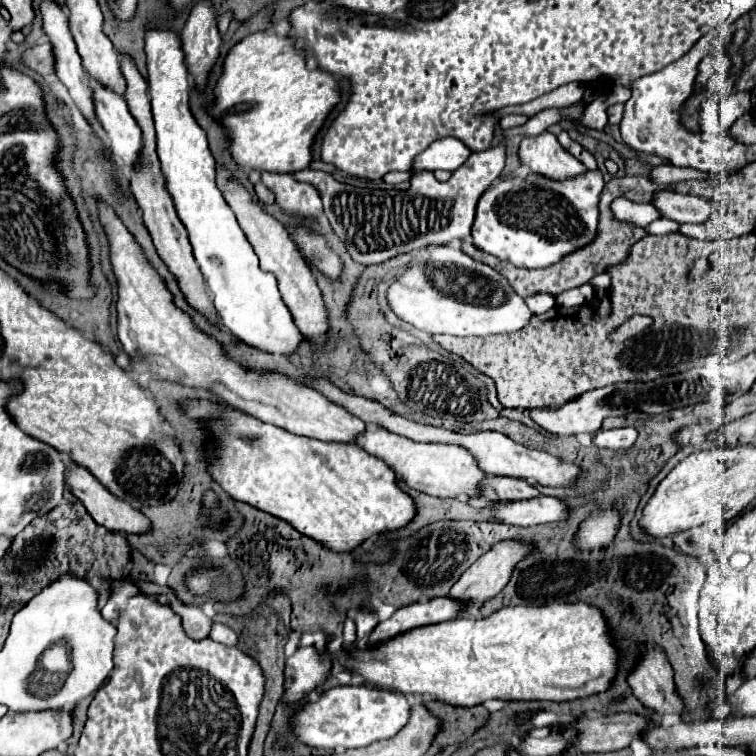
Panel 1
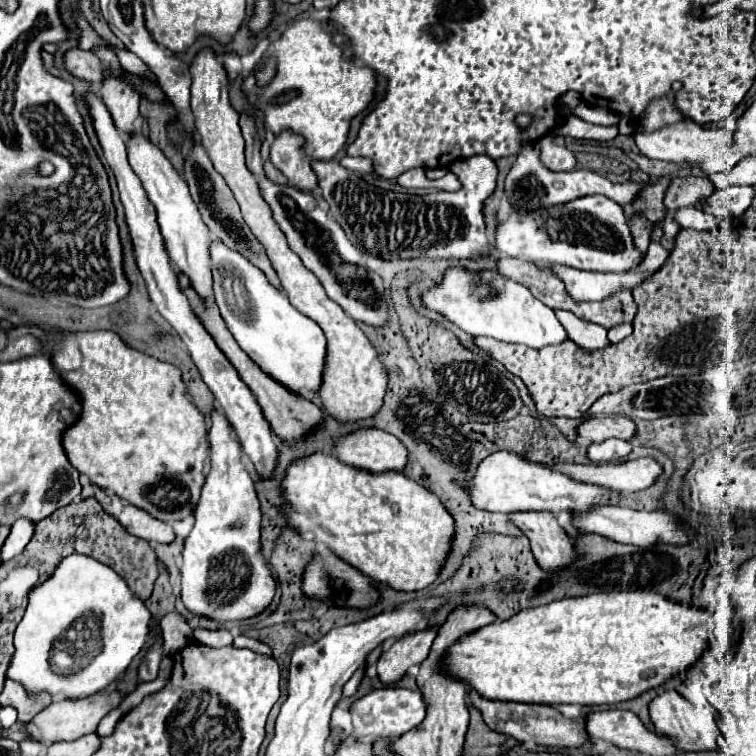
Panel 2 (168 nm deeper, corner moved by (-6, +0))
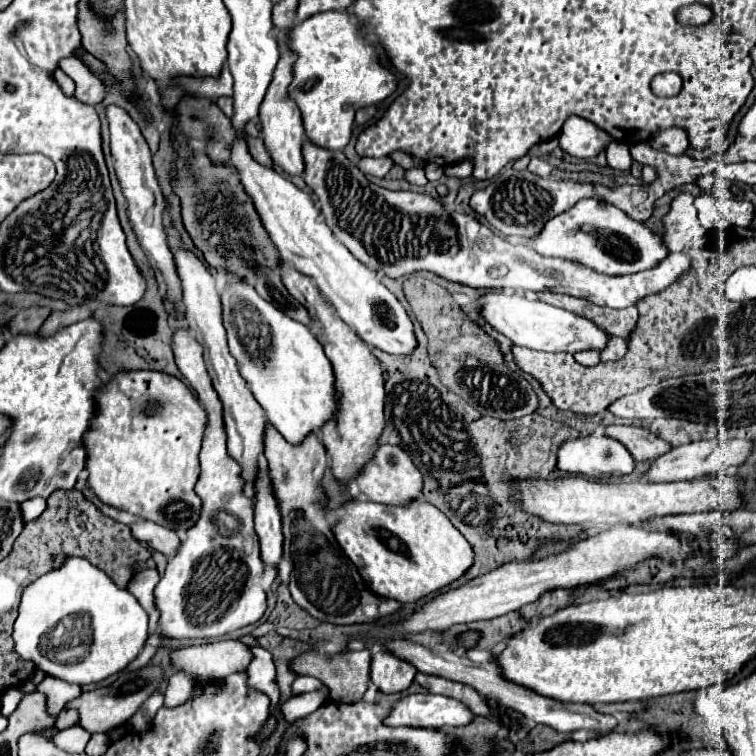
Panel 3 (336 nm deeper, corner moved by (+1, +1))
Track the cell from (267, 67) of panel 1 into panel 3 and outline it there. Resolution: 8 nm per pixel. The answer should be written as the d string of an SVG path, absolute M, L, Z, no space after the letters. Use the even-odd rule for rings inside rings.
M348 11L312 15L290 31L290 45L298 53L290 97L302 111L308 139L326 149L344 149L352 137L354 113L360 107L382 103L398 87L398 77L376 57L374 47L352 23Z

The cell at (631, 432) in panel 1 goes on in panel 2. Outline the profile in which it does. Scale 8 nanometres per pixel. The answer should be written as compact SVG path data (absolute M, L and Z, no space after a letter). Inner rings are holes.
M607 438L599 444L591 444L587 454L593 462L611 462L611 460L621 460L631 452L631 442L621 440L621 438Z

